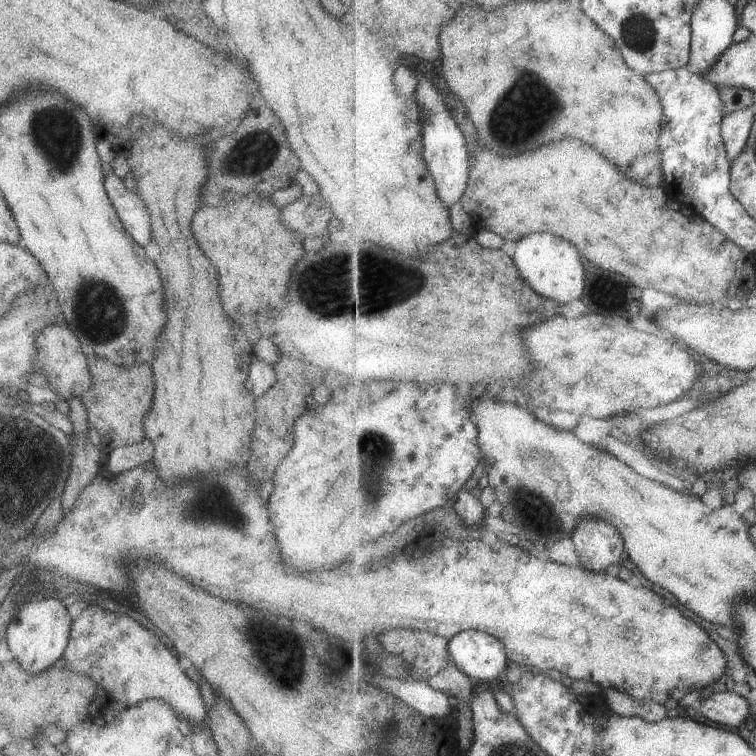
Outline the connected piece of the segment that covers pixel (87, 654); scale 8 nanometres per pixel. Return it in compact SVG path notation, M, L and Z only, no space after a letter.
M85 604L81 613L71 622L67 647L57 665L69 671L88 675L96 685L95 702L101 710L120 710L149 699L158 699L167 704L181 719L191 725L201 725L207 717L206 705L195 681L187 678L178 666L177 658L165 650L165 646L143 626L139 626L129 616L113 614L97 606Z

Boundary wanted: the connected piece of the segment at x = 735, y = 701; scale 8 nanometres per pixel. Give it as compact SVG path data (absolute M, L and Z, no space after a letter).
M718 691L699 700L697 710L715 724L739 728L750 716L750 702L746 697L730 691Z

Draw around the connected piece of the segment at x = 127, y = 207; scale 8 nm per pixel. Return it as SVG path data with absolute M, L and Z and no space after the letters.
M113 172L105 176L104 190L127 235L139 246L149 244L151 240L149 216L141 200L133 192L126 190L122 180Z

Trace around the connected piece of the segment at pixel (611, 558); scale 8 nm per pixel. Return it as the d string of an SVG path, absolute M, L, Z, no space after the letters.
M588 515L579 520L572 535L578 554L582 558L582 566L597 573L609 568L611 564L620 564L626 554L626 543L621 531L608 521L595 515Z

